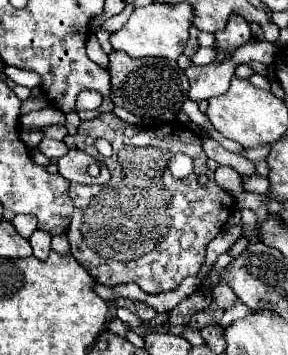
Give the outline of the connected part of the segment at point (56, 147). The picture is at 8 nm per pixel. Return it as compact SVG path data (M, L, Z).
M42 139L38 149L50 159L60 159L68 153L68 147L64 145L64 141L56 141L56 139Z

